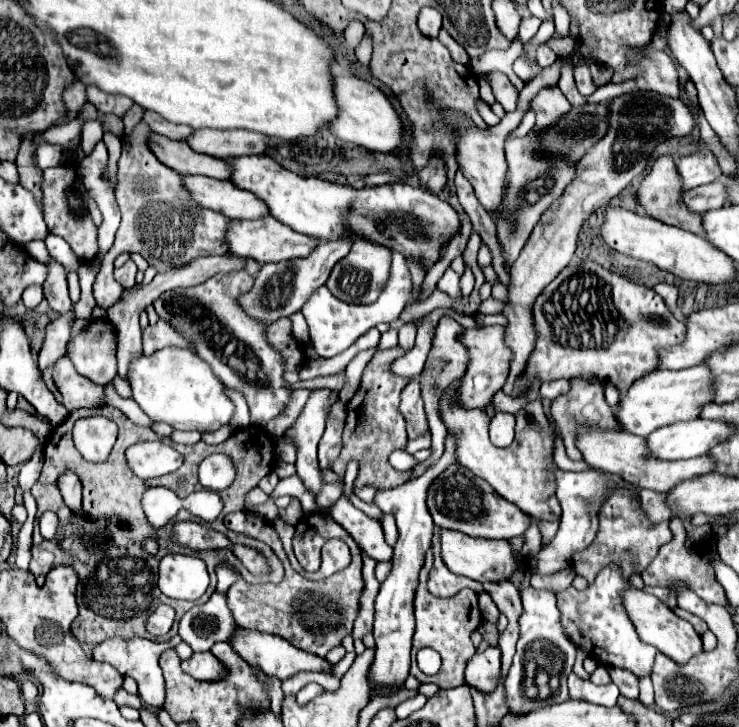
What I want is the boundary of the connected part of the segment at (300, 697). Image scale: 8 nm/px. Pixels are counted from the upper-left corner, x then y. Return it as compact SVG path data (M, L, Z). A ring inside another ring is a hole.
M306 684L298 694L296 694L296 700L300 702L300 704L308 704L310 700L314 700L316 696L320 696L324 690L322 690L322 686L318 686L318 684Z

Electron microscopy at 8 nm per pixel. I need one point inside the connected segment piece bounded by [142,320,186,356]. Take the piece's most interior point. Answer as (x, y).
(154, 337)

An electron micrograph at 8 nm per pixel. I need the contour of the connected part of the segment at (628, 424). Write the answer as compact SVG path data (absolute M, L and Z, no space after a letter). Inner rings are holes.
M700 364L686 370L654 370L648 376L636 380L626 394L620 394L614 416L618 424L636 436L648 436L656 428L698 418L698 412L704 404L712 402L712 374Z

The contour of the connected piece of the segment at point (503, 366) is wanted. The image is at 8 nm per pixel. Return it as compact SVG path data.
M484 326L484 328L468 328L460 336L462 344L468 348L470 364L466 376L460 380L458 398L466 408L486 408L492 402L492 396L502 390L512 352L504 346L504 326Z

